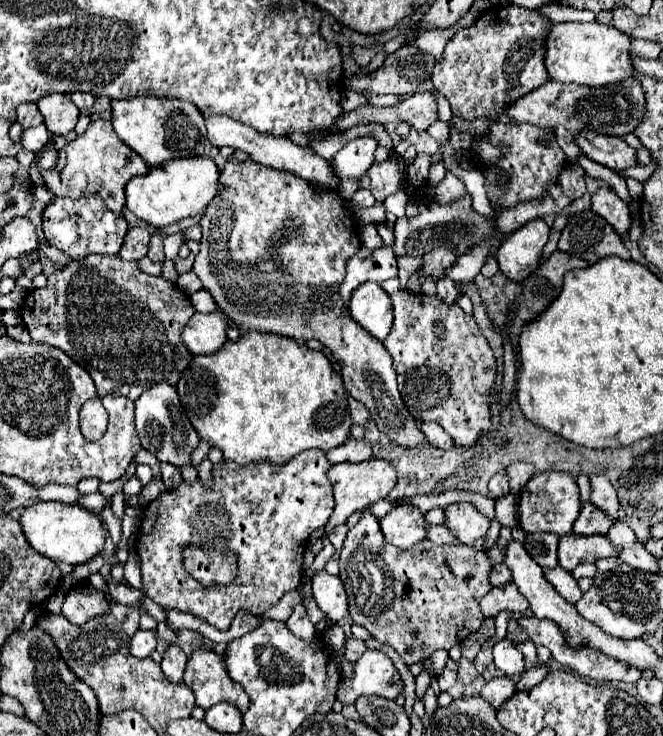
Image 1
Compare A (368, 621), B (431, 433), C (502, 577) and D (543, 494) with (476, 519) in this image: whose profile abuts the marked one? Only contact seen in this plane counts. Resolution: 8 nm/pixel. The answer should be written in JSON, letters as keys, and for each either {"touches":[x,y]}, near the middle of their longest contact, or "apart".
{"A":{"touches":[468,545]},"B":"apart","C":"apart","D":"apart"}

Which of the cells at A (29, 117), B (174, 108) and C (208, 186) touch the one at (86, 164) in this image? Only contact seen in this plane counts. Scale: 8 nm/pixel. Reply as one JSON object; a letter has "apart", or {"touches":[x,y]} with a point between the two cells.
{"A":"apart","B":{"touches":[128,145]},"C":{"touches":[128,181]}}

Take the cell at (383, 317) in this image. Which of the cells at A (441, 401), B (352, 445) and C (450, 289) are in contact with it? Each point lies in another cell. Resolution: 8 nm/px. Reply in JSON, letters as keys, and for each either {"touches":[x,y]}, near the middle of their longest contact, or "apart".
{"A":{"touches":[392,317]},"B":"apart","C":"apart"}

